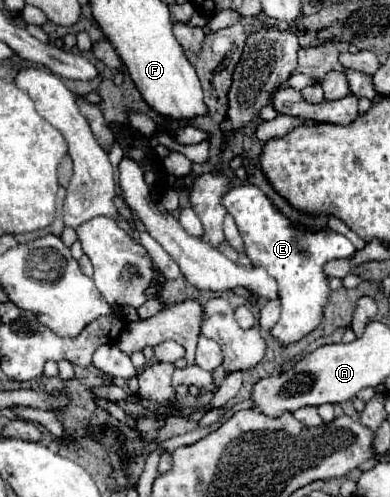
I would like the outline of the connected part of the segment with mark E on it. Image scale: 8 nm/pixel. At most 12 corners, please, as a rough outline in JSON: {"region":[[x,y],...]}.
{"region":[[258,186],[224,198],[246,254],[276,278],[290,346],[318,328],[324,264],[356,252],[294,226]]}

